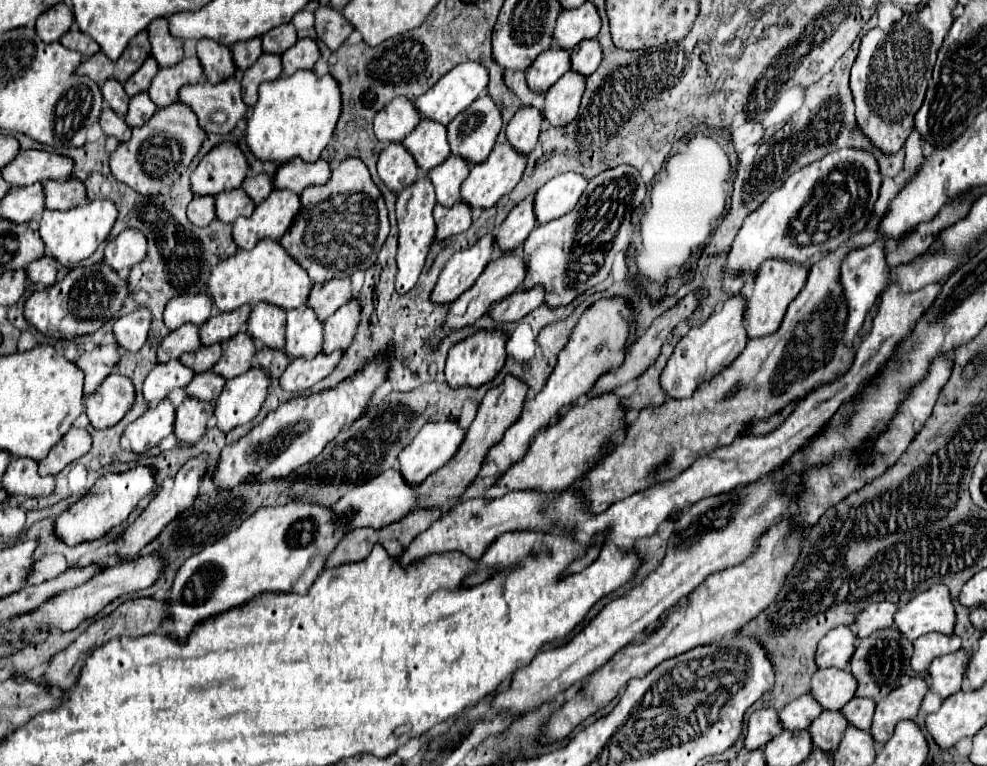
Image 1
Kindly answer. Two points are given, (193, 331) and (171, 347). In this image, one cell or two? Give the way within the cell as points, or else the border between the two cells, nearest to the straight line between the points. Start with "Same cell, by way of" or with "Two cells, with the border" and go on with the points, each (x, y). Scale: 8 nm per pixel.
Same cell, by way of (178, 345)

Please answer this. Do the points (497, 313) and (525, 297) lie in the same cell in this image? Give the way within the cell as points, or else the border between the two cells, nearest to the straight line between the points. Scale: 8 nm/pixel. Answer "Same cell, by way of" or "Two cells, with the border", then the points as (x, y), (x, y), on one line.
Same cell, by way of (503, 317), (517, 303)

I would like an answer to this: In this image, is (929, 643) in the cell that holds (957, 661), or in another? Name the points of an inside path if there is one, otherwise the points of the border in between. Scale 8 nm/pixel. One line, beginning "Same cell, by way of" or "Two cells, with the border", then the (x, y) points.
Two cells, with the border (926, 675), (934, 658), (957, 652), (962, 647)

